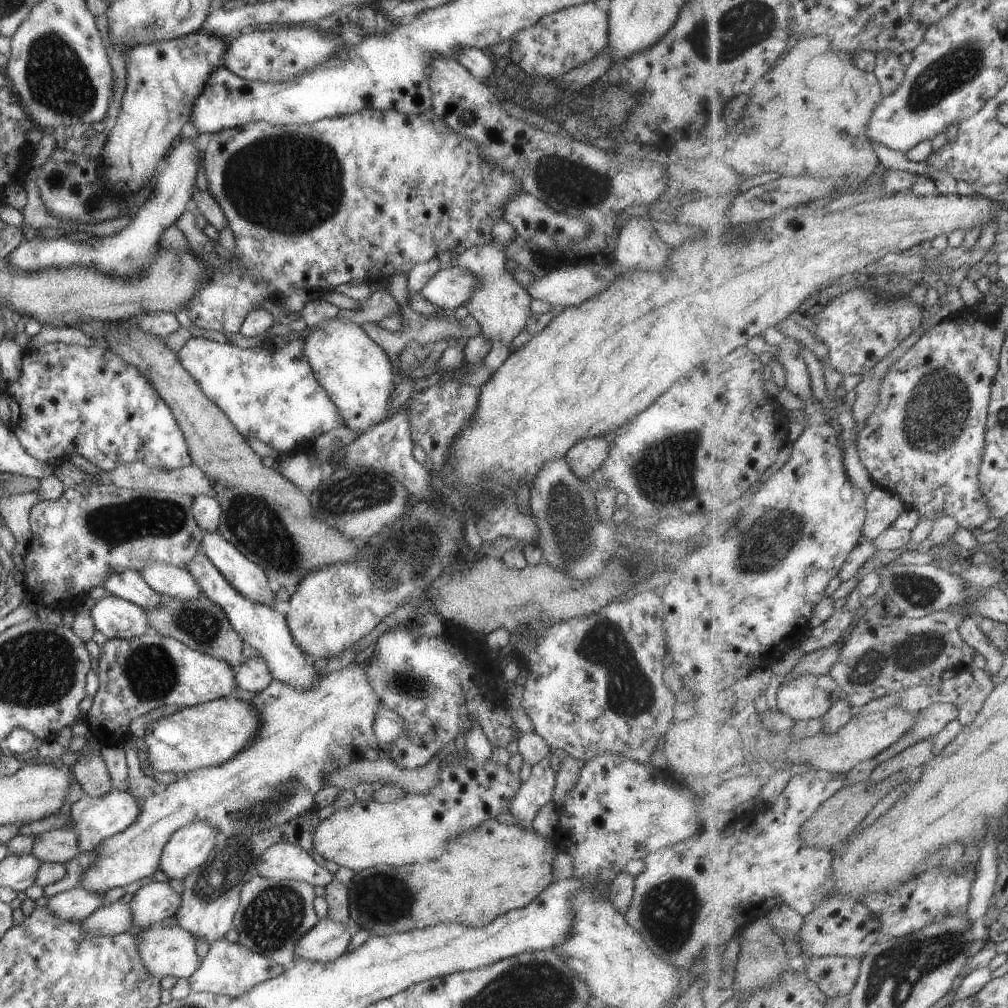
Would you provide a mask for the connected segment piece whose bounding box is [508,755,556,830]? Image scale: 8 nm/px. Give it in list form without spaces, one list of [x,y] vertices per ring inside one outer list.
[[[550,755],[531,766],[527,780],[521,783],[517,794],[511,798],[508,812],[519,820],[519,827],[532,830],[532,820],[548,801],[552,800],[555,775],[551,769]]]

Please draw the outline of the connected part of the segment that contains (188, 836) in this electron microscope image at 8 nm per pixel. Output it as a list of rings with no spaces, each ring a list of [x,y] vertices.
[[[197,818],[171,834],[163,846],[157,869],[168,879],[184,879],[203,864],[219,839],[215,826]]]

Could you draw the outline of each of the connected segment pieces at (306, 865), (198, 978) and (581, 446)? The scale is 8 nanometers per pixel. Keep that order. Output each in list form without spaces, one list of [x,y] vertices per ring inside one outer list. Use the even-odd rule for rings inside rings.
[[[283,843],[271,844],[260,856],[261,861],[256,866],[257,875],[271,879],[295,880],[309,884],[311,887],[325,887],[334,878],[325,866],[319,866],[309,851]]]
[[[219,938],[208,945],[207,953],[200,960],[195,972],[189,976],[189,990],[193,993],[207,992],[235,998],[235,996],[251,990],[255,984],[277,976],[283,970],[283,967],[273,964],[265,956],[251,952],[241,944],[227,942],[225,938]]]
[[[589,436],[571,444],[571,448],[563,454],[563,459],[577,479],[587,478],[605,460],[607,450],[608,444],[601,436]]]

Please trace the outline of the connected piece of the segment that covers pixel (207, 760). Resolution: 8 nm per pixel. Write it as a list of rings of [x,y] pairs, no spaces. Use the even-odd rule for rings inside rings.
[[[227,696],[194,706],[181,707],[177,708],[174,714],[147,724],[142,737],[145,748],[147,748],[145,756],[153,773],[170,772],[176,776],[185,776],[189,772],[217,767],[227,760],[233,760],[237,756],[237,752],[243,752],[243,748],[251,742],[257,728],[259,728],[259,714],[255,712],[255,708],[249,702],[238,698]]]

